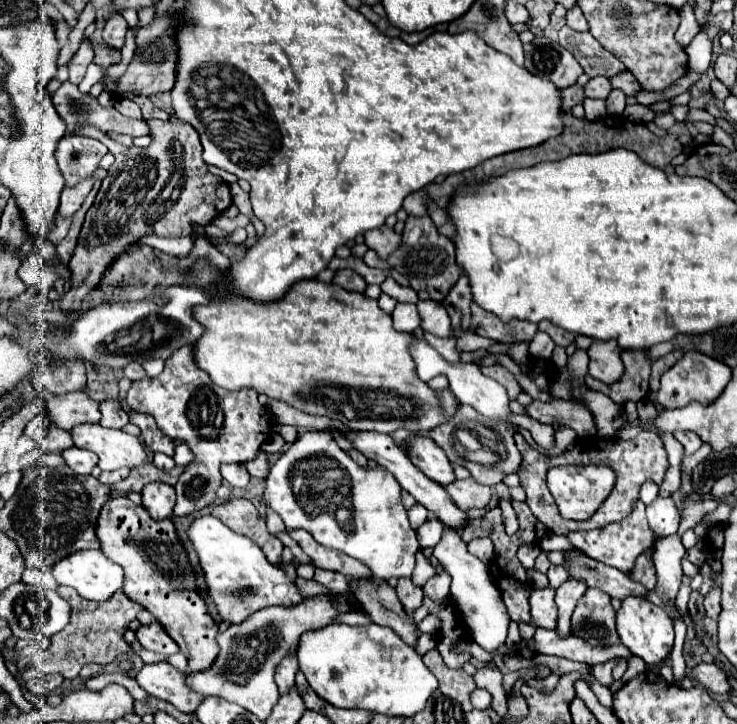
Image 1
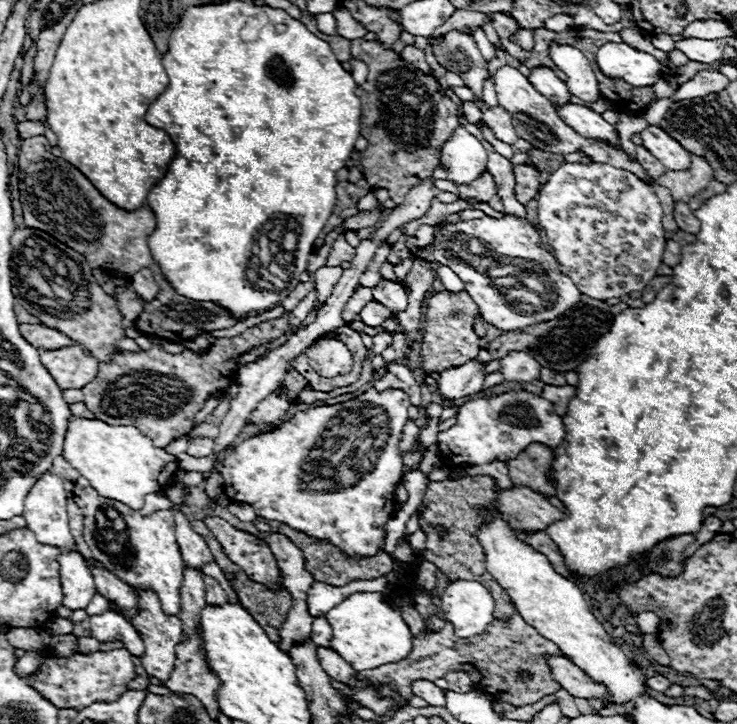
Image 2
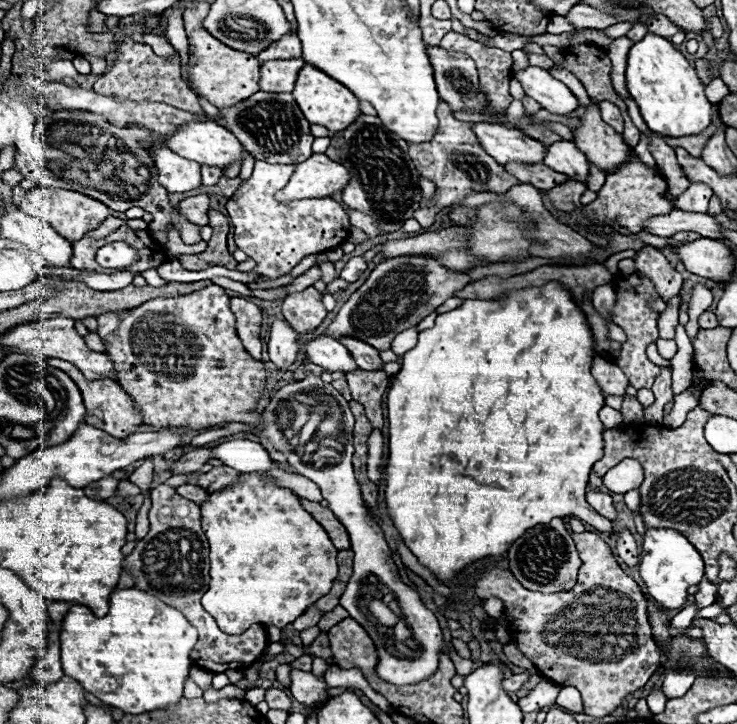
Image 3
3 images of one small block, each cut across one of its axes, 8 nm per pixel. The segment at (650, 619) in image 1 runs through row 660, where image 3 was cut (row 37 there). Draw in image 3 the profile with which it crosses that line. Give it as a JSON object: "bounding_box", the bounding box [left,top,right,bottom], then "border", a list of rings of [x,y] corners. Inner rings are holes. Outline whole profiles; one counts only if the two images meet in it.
{"bounding_box":[626,34,712,138],"border":[[[646,34],[644,40],[636,42],[628,54],[626,66],[626,88],[630,96],[640,106],[642,118],[648,128],[656,134],[668,138],[682,138],[702,134],[712,122],[712,104],[704,94],[704,84],[700,82],[694,66],[678,52],[666,38],[656,34]]]}

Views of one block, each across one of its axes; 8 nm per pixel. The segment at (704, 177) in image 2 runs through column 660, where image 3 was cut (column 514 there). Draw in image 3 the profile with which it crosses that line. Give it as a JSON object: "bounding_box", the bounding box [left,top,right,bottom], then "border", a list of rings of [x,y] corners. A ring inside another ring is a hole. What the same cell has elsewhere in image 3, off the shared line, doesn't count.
{"bounding_box":[410,102,520,228],"border":[[[446,102],[438,104],[438,130],[434,138],[426,144],[410,144],[410,158],[414,166],[418,168],[420,176],[436,184],[436,206],[422,208],[414,214],[418,224],[422,228],[430,228],[434,224],[434,218],[440,210],[448,208],[454,202],[460,202],[470,192],[506,192],[514,184],[520,184],[512,174],[504,170],[504,166],[496,164],[492,156],[486,154],[486,150],[478,144],[478,140],[468,140],[468,122],[456,120],[452,116],[452,110]]]}

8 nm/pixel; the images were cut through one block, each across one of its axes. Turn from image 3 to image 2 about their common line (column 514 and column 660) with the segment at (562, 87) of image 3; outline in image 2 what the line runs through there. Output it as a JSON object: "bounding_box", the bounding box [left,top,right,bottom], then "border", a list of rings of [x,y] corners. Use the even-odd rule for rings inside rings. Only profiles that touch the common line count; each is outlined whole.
{"bounding_box":[596,42,662,86],"border":[[[626,42],[604,44],[598,50],[596,60],[606,76],[624,78],[632,86],[650,86],[662,78],[658,60],[646,52],[634,50]]]}

